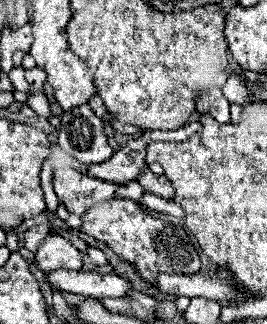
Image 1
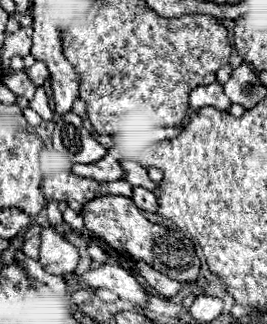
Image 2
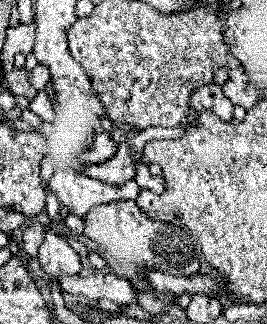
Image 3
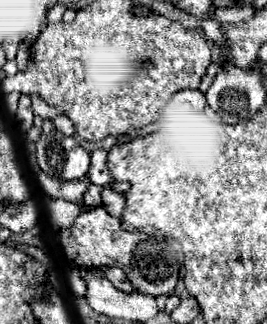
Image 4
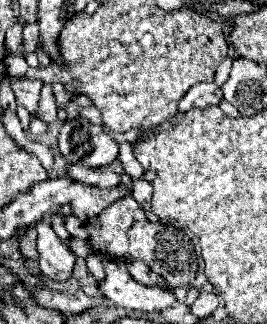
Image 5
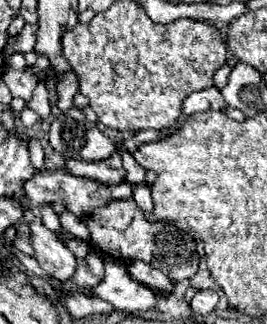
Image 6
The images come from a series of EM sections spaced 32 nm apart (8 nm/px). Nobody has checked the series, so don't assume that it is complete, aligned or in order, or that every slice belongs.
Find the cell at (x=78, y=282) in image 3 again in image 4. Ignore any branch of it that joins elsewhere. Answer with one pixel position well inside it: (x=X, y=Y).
(x=103, y=297)

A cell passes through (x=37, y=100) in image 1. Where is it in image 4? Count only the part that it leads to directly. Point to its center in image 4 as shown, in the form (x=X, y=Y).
(x=26, y=117)

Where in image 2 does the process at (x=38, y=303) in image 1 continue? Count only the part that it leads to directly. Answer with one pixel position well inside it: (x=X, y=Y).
(x=9, y=300)

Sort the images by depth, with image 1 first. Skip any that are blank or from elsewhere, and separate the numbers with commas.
1, 3, 2, 6, 5, 4

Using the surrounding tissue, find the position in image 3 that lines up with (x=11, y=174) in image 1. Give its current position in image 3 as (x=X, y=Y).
(x=10, y=174)

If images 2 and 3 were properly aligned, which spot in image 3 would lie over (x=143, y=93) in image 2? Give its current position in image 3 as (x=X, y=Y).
(x=146, y=91)

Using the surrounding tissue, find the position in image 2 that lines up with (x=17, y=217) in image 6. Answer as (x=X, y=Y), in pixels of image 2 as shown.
(x=28, y=222)

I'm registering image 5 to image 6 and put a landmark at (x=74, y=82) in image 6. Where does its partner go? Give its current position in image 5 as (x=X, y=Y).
(x=79, y=82)

